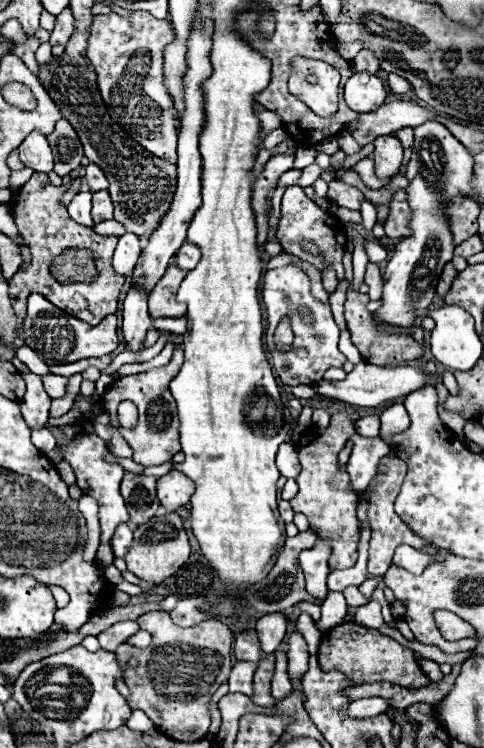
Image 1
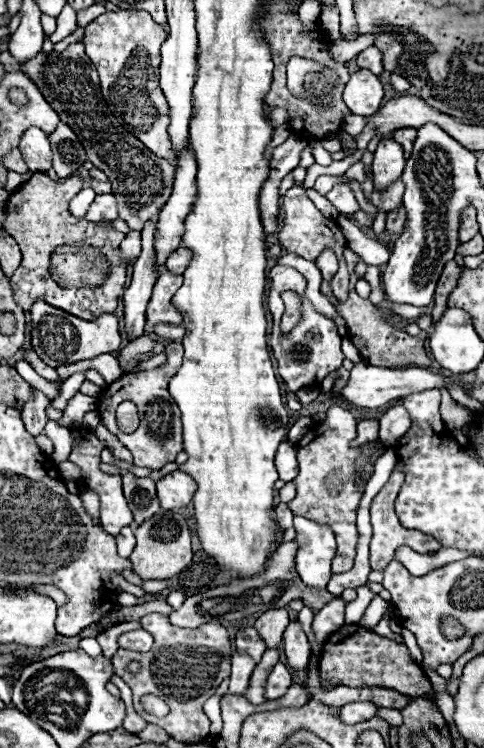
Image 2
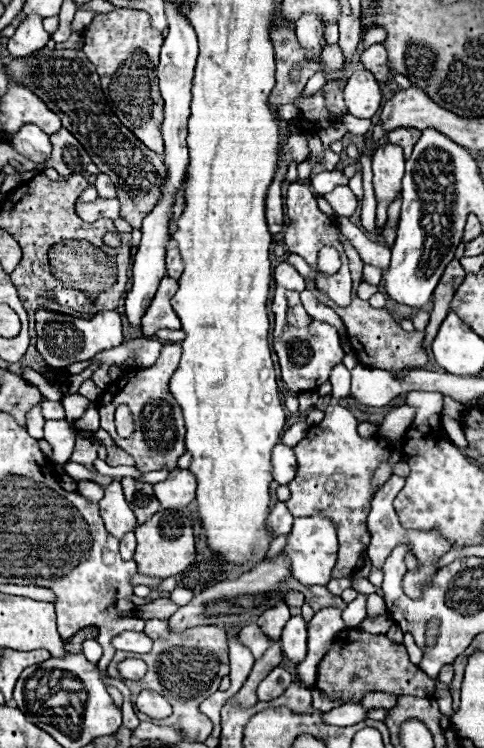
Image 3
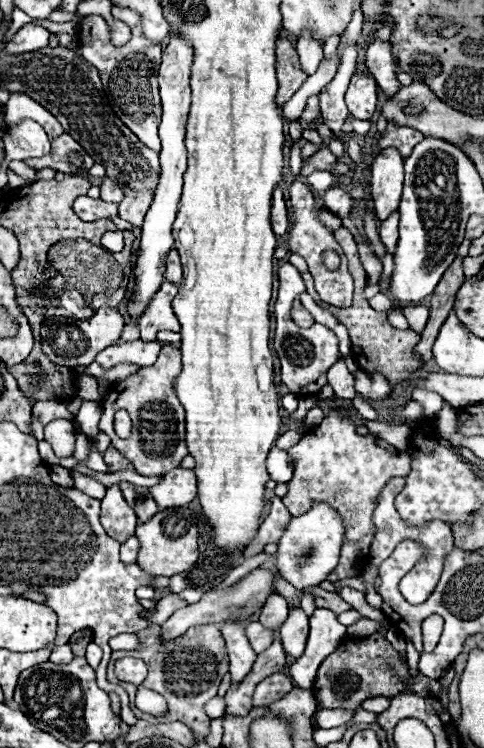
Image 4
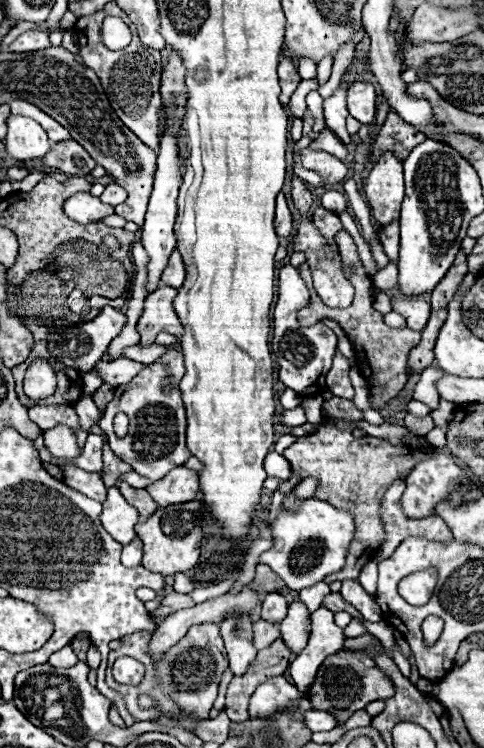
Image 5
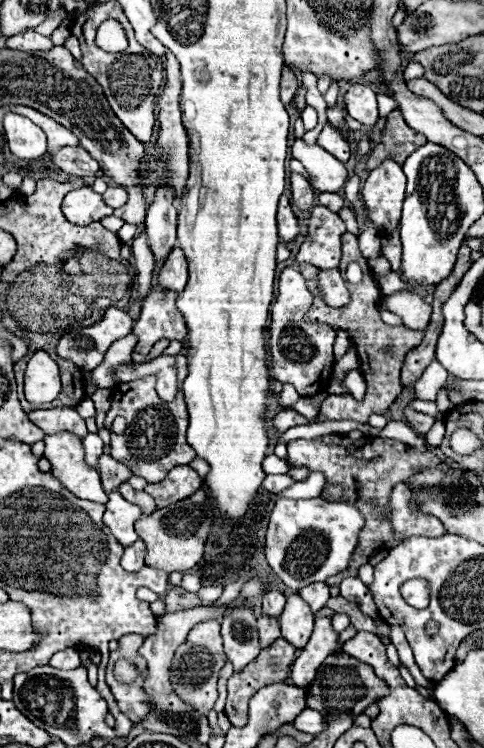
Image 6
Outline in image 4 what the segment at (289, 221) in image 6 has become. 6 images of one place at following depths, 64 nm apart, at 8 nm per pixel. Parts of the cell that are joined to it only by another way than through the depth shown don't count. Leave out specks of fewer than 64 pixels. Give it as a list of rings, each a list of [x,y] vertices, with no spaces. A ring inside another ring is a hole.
[[[276,188],[272,196],[272,230],[276,236],[284,236],[288,232],[288,210],[280,188]]]

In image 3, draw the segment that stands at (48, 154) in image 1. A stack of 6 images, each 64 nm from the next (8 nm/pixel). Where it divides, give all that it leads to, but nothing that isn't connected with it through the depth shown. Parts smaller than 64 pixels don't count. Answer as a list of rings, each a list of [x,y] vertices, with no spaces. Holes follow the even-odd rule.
[[[24,124],[10,140],[8,144],[24,158],[32,162],[44,162],[50,152],[50,140],[48,134],[44,134],[36,124]]]

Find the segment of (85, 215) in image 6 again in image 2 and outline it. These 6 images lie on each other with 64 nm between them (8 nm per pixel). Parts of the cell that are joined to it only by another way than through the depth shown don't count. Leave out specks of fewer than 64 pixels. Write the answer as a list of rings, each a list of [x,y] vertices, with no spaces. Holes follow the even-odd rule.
[[[98,194],[96,200],[90,204],[86,216],[88,222],[100,222],[100,220],[116,220],[118,218],[118,204],[112,194]]]

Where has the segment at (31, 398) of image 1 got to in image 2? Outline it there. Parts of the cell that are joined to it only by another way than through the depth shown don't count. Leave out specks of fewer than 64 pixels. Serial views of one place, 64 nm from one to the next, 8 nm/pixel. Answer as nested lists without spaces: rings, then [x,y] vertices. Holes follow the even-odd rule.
[[[36,390],[34,392],[34,400],[30,400],[24,410],[22,410],[22,420],[24,420],[24,426],[26,430],[32,434],[32,436],[40,436],[44,430],[44,424],[48,422],[46,418],[46,406],[50,404],[50,400],[40,392]]]

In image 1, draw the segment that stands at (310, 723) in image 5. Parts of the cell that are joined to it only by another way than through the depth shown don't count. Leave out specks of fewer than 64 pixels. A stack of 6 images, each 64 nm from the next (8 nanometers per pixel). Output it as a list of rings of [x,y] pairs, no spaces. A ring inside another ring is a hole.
[[[362,698],[362,700],[354,700],[348,706],[348,716],[350,718],[372,718],[372,716],[386,712],[388,708],[390,708],[388,702],[384,702],[382,698]]]

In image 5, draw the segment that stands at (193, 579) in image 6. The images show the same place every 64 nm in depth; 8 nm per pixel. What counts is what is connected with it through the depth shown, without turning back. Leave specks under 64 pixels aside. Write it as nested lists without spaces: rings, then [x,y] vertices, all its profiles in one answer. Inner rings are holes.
[[[176,574],[174,590],[178,590],[178,592],[184,592],[184,594],[188,594],[188,592],[192,592],[192,590],[194,590],[194,580],[192,580],[192,578],[188,578],[186,574]]]

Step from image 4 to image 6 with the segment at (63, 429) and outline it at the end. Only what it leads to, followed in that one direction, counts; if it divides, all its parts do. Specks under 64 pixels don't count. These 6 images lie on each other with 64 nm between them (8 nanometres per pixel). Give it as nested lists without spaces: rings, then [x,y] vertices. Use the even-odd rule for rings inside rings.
[[[72,432],[46,436],[44,456],[52,464],[52,474],[78,498],[106,504],[108,494],[102,490],[100,474],[84,462],[82,440]]]

